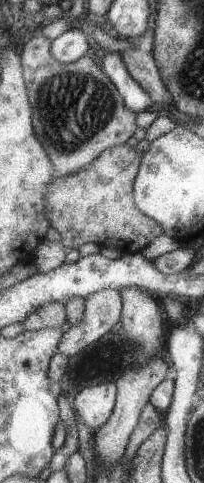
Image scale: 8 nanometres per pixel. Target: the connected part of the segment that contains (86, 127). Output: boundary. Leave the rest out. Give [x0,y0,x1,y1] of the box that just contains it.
[21,32,137,178]

